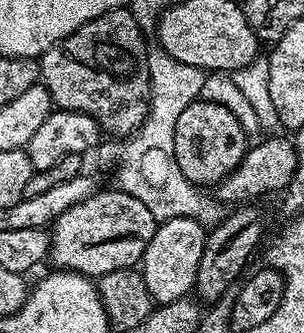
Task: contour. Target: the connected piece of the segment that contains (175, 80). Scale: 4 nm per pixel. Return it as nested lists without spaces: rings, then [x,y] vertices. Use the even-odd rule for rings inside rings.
[[[153,48],[148,54],[148,66],[150,67],[150,79],[152,80],[152,100],[148,106],[148,117],[140,124],[139,130],[127,138],[123,143],[112,145],[108,149],[108,157],[116,161],[120,157],[120,166],[116,169],[115,184],[126,195],[134,195],[150,211],[150,215],[156,217],[157,222],[169,221],[175,217],[189,217],[200,225],[211,227],[220,224],[226,216],[224,202],[216,200],[215,196],[208,197],[203,188],[197,187],[182,175],[182,167],[174,159],[174,127],[178,123],[176,117],[176,105],[182,99],[181,95],[198,95],[202,91],[202,83],[205,79],[205,70],[198,67],[190,67],[178,63],[165,49]]]

